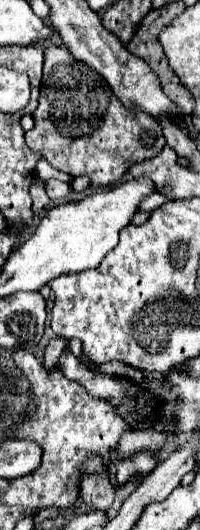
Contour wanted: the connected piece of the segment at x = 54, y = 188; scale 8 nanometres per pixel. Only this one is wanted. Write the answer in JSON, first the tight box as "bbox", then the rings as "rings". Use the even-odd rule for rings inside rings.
{"bbox":[46,180,72,200],"rings":[[[48,180],[46,182],[46,192],[48,192],[50,200],[62,200],[62,198],[66,198],[72,192],[72,186],[64,184],[60,180]]]}

